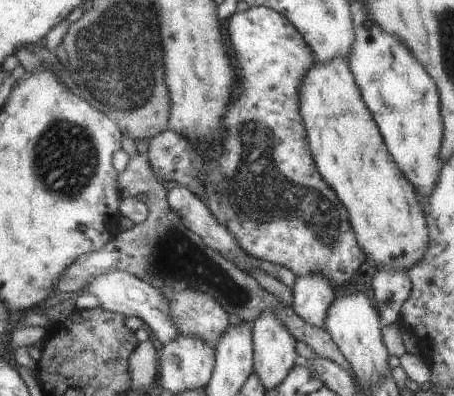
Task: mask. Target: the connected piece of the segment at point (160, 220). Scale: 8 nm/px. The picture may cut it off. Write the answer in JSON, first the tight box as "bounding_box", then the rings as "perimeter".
{"bounding_box":[55,152,351,372],"perimeter":[[[138,152],[131,155],[127,169],[117,175],[117,186],[120,198],[145,193],[147,219],[141,225],[134,225],[127,231],[119,232],[101,249],[79,257],[59,277],[59,281],[55,285],[57,293],[62,291],[77,293],[77,291],[86,290],[95,277],[109,273],[109,271],[121,271],[121,273],[135,275],[137,279],[141,279],[159,290],[163,287],[169,287],[175,291],[197,289],[197,291],[211,295],[217,303],[223,306],[228,315],[237,315],[248,324],[252,324],[263,311],[273,311],[297,341],[309,345],[316,355],[331,359],[345,371],[351,372],[351,365],[341,355],[341,351],[338,351],[337,345],[324,327],[319,329],[319,327],[307,325],[291,306],[288,307],[281,303],[275,295],[265,290],[245,270],[240,270],[234,262],[221,257],[217,251],[208,249],[199,235],[183,225],[183,221],[179,219],[179,215],[171,209],[171,205],[167,201],[167,185],[157,179],[157,175],[153,173],[153,169],[149,165],[149,158]]]}

